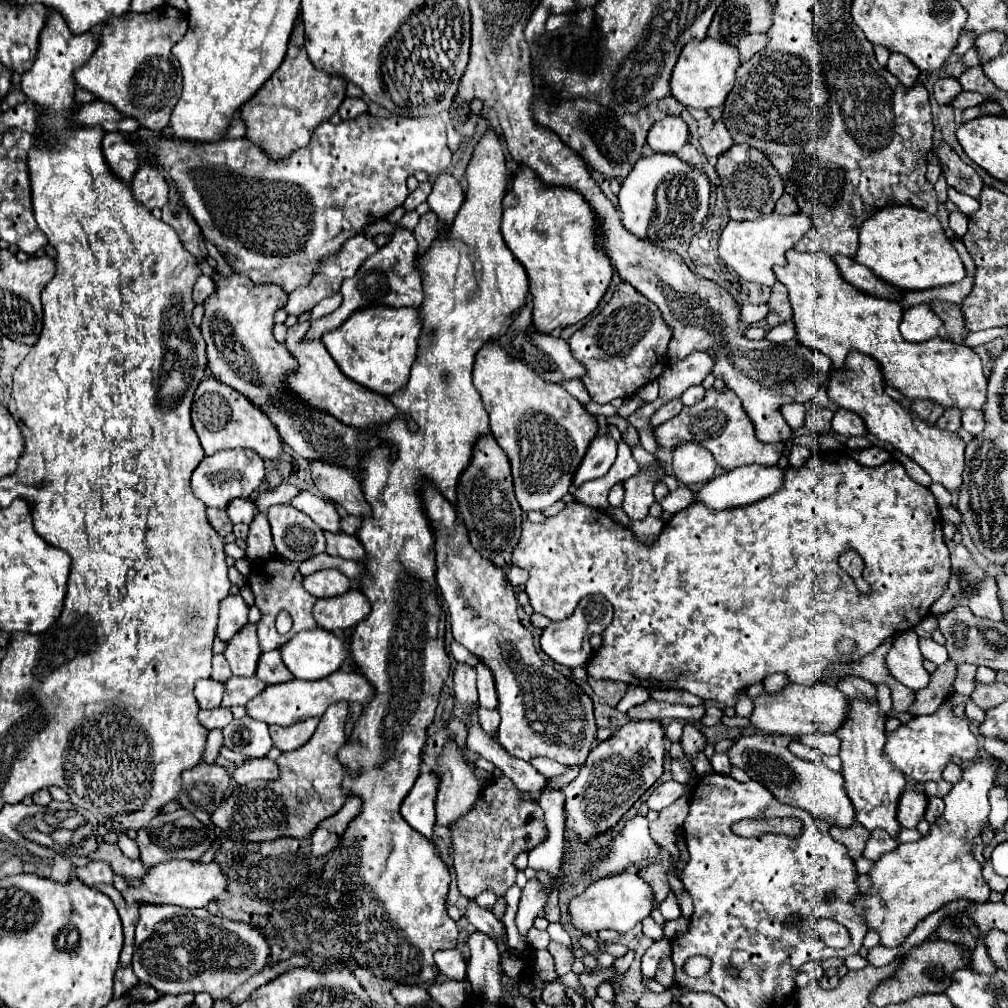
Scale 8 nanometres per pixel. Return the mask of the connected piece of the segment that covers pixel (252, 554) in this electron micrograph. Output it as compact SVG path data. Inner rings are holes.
M258 512L254 520L250 522L250 530L246 538L246 558L248 560L266 560L270 556L276 556L272 534L270 534L270 524L268 524L266 514Z

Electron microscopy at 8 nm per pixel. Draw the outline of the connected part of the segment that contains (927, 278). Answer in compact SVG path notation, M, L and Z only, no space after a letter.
M884 206L860 228L858 264L870 268L886 284L900 290L930 290L946 284L956 284L966 276L964 264L944 234L936 216L914 206Z

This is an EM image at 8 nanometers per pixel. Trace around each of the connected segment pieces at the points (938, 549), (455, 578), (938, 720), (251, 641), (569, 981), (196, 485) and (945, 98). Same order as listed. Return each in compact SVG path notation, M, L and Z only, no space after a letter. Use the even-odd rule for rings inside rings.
M844 452L812 454L802 468L794 468L794 466L786 468L786 478L784 478L782 488L778 488L778 492L774 492L774 496L766 496L766 500L758 500L758 504L750 504L750 508L734 508L734 512L710 512L710 510L702 508L702 504L692 504L672 516L672 520L664 526L664 530L654 546L638 544L628 528L618 528L618 524L614 524L610 520L606 510L594 510L580 502L566 504L566 508L558 516L550 516L538 524L524 520L520 542L512 554L512 564L530 572L528 582L526 582L526 594L530 596L530 606L534 608L536 614L548 616L550 620L560 620L560 618L570 616L570 612L576 608L578 600L588 594L602 594L612 604L614 618L612 618L610 626L602 632L602 648L592 656L592 660L588 664L590 676L618 680L618 682L644 686L644 688L680 688L680 690L688 690L690 694L696 694L704 700L716 700L724 706L734 706L736 694L740 690L748 688L754 682L762 682L772 672L786 672L790 682L812 686L824 678L824 674L828 672L828 666L832 662L860 660L862 656L866 656L874 648L878 648L884 638L896 636L902 630L912 628L926 614L930 614L930 606L944 594L948 578L950 578L950 558L948 558L948 548L944 544L944 534L942 534L942 515L930 488L916 484L906 474L904 466L894 458L890 458L886 464L880 464L876 468L868 468L868 466L858 464ZM850 548L856 550L866 564L862 576L872 586L870 596L860 596L854 586L854 580L838 564L840 554ZM822 572L838 574L842 578L840 590L836 590L832 594L816 592L814 578ZM844 638L854 640L856 646L852 652L840 654L836 644Z
M426 486L422 500L436 536L436 584L448 604L454 640L486 664L498 682L498 712L502 716L498 742L508 754L522 760L546 756L568 766L584 764L596 744L590 696L554 666L542 662L530 630L518 620L516 590L508 586L504 570L494 568L470 548L466 528L456 518L454 506L432 486Z
M942 702L934 714L914 716L912 720L900 724L896 730L886 732L884 756L914 782L938 782L952 756L960 756L962 760L974 760L978 756L978 740L970 732L970 722L972 720L968 716L956 716L954 706Z
M246 624L238 634L234 634L226 642L224 656L226 656L234 676L254 676L256 662L258 662L258 656L260 656L256 626Z
M568 972L564 978L558 978L558 980L560 980L560 982L564 982L568 988L576 990L576 992L582 996L584 1004L588 1004L588 1000L586 1000L586 992L584 992L584 986L582 986L582 982L578 980L578 974L574 974L574 972Z
M230 449L218 450L212 456L204 456L198 468L194 470L190 478L190 488L198 500L202 500L206 506L220 508L232 500L232 498L250 498L258 486L262 484L264 478L264 462L256 452L250 452L250 449Z
M940 78L934 84L934 96L940 104L950 104L954 96L958 96L960 92L962 92L962 86L958 84L958 80L952 80L952 78Z

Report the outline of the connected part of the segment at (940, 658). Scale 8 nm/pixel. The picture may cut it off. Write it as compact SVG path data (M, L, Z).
M918 638L918 646L922 650L922 656L930 662L934 662L936 666L944 664L948 660L948 652L944 646L936 644L932 638Z

